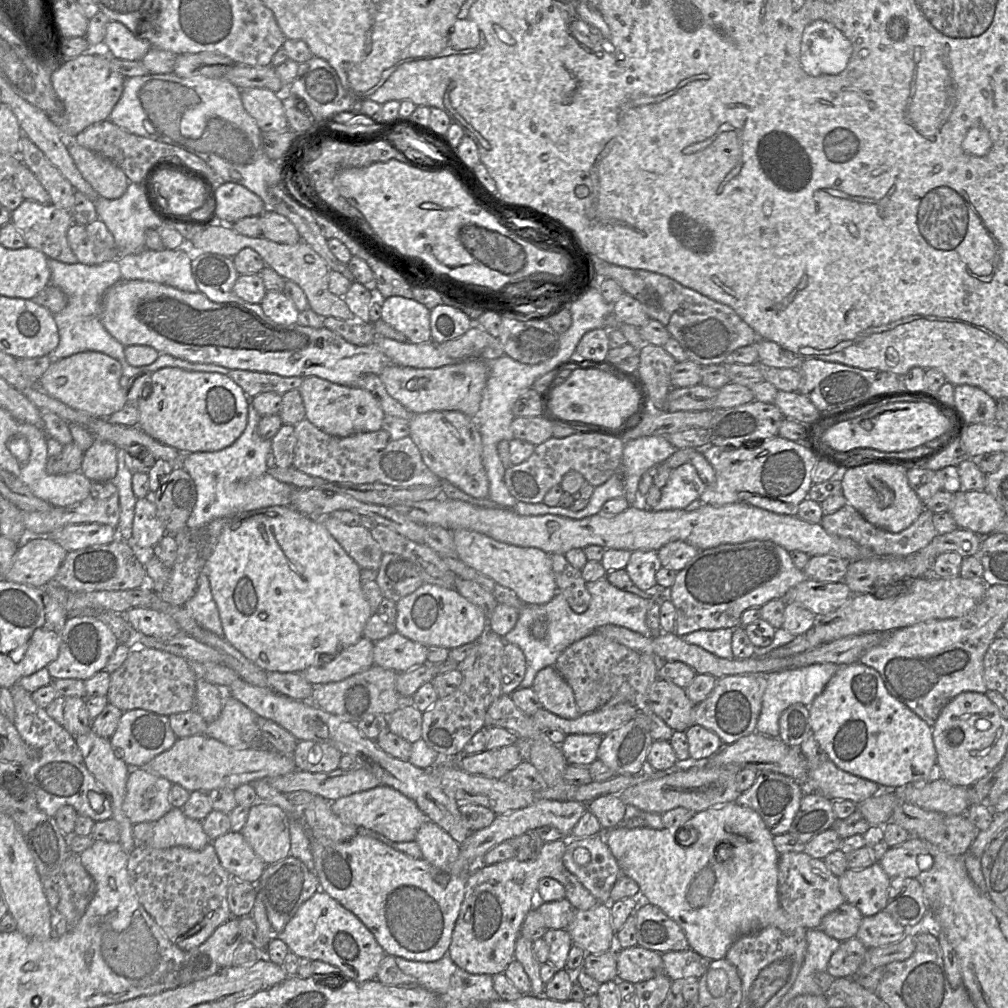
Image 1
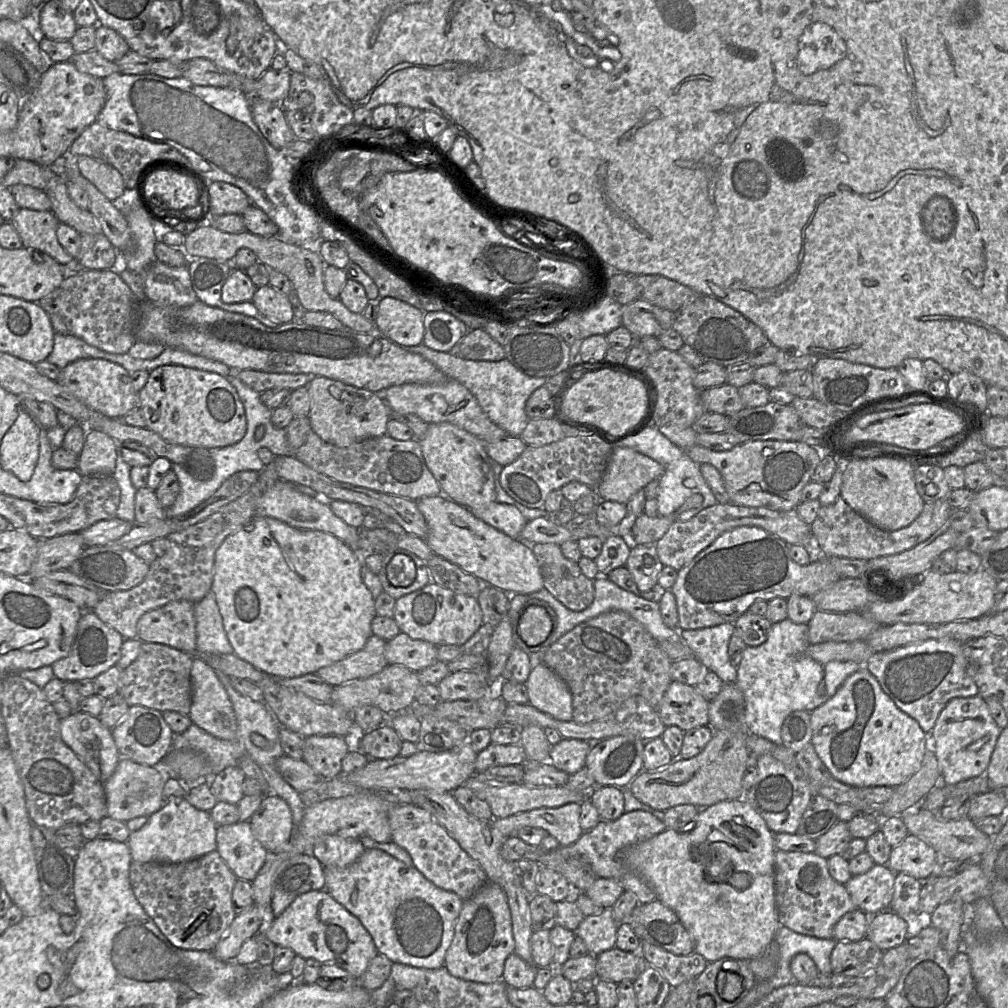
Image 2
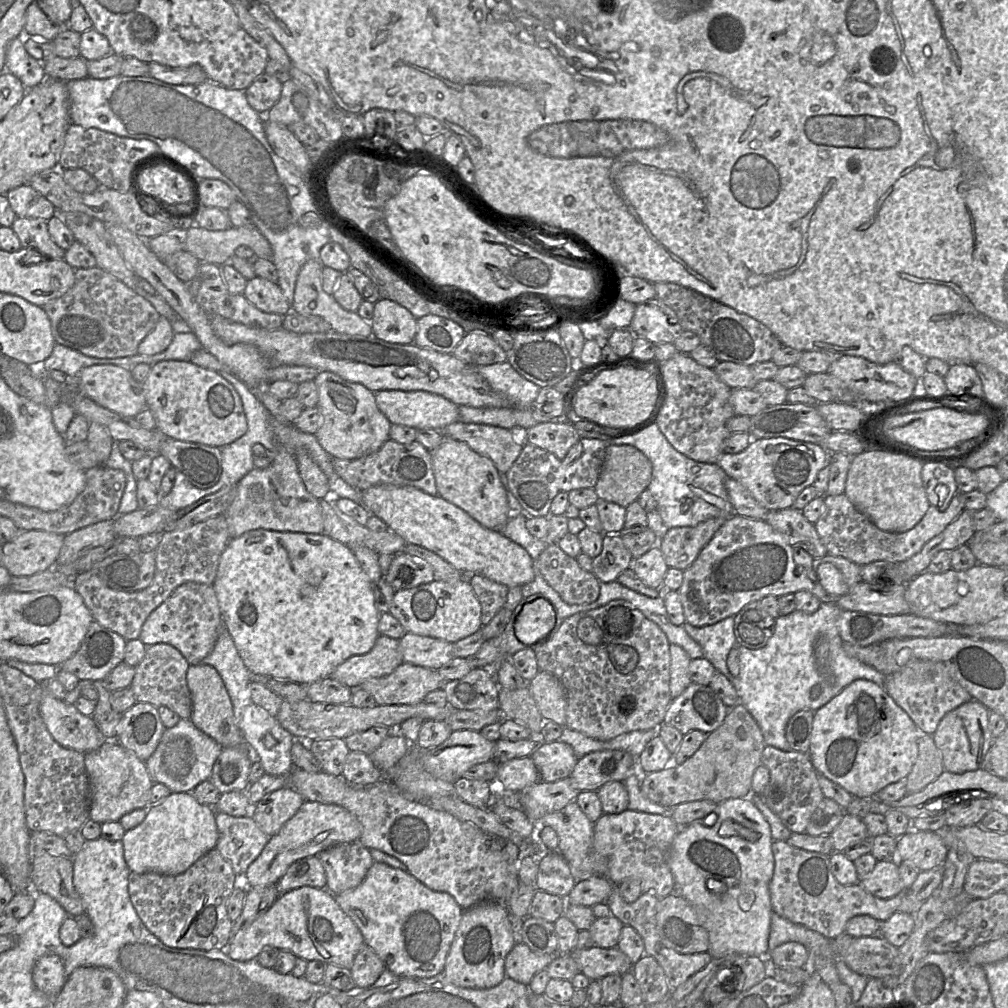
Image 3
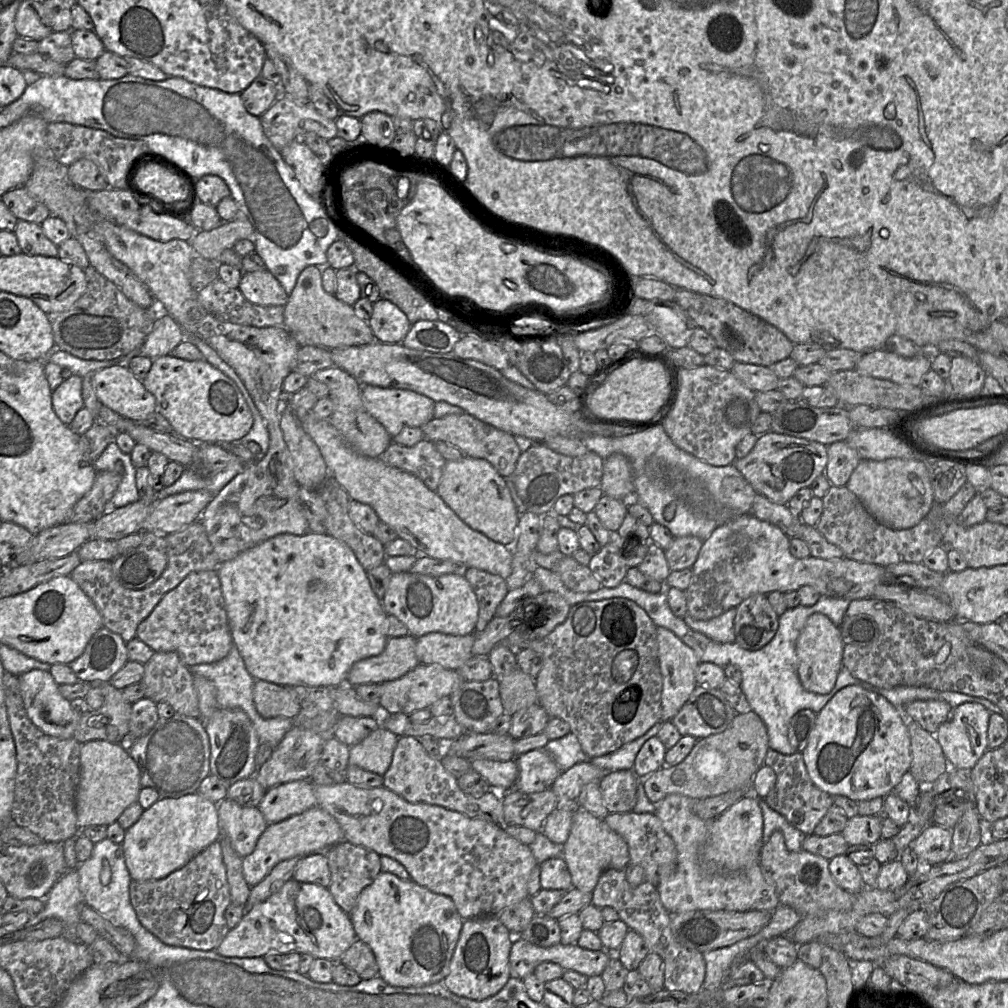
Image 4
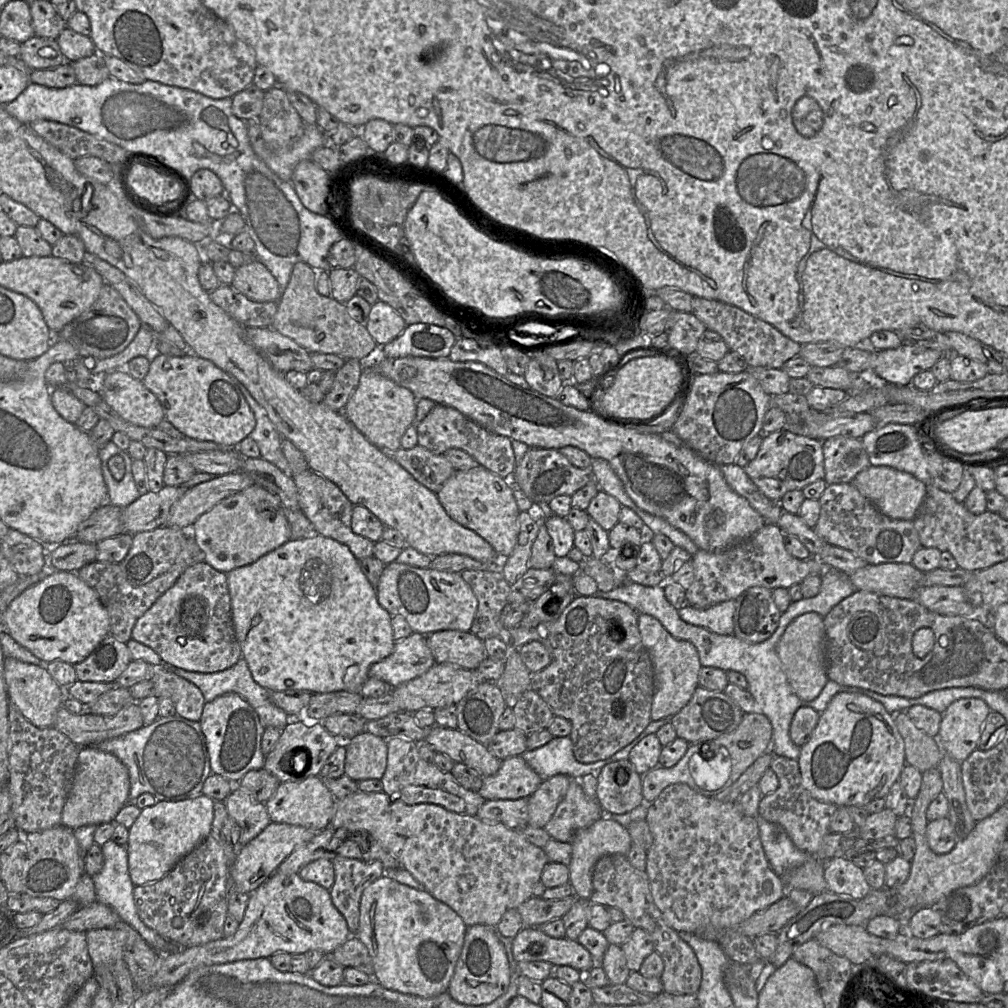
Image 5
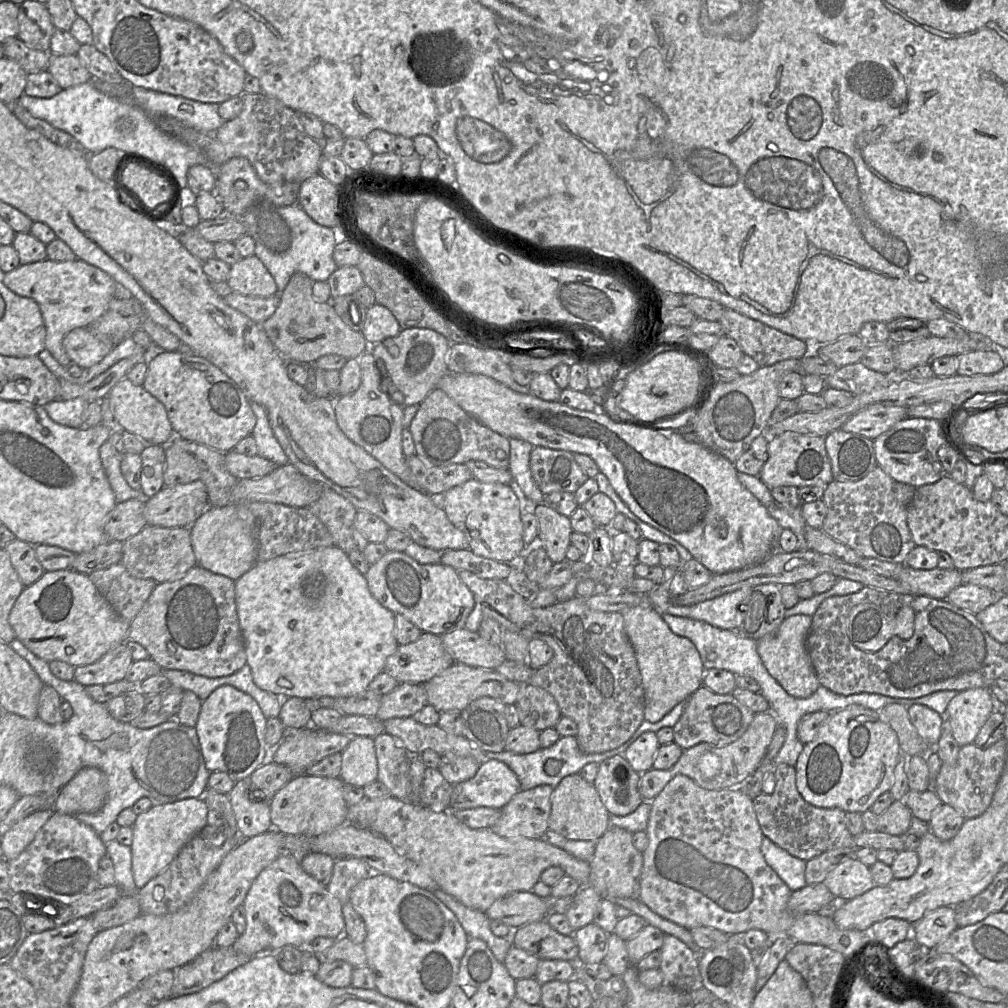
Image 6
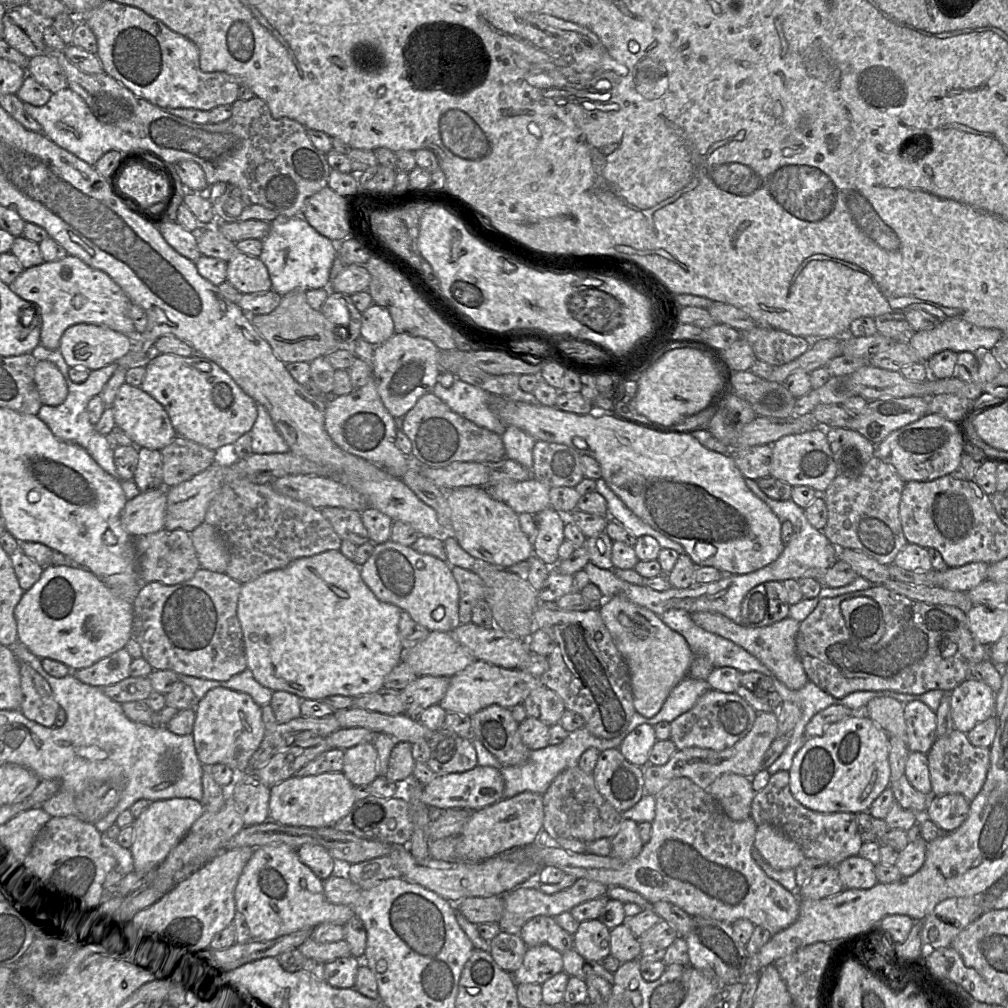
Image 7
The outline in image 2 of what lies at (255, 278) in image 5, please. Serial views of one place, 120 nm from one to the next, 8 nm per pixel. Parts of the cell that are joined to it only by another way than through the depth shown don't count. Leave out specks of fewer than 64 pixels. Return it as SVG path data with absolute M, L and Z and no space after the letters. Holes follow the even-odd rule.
M269 284L256 289L251 303L263 316L275 323L283 324L293 320L293 310L287 295Z

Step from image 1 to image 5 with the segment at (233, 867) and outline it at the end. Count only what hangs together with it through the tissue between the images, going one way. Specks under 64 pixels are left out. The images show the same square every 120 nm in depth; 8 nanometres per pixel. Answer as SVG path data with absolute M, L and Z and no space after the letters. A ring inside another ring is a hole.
M239 786L224 801L227 812L240 830L243 846L254 839L271 822L265 803L254 802Z

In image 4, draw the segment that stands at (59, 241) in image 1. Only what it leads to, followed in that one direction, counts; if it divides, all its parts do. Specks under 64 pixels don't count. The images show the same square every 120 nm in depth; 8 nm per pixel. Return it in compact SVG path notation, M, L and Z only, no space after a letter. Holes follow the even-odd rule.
M18 220L13 232L23 253L50 257L58 256L58 246L47 238L40 224Z

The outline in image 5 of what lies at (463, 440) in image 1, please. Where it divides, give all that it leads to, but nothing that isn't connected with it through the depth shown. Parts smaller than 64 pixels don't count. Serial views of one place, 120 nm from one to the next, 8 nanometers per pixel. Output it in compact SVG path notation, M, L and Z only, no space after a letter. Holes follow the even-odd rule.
M480 464L471 470L456 470L436 493L447 514L460 525L486 540L498 557L508 557L518 539L518 509L511 488L503 478Z

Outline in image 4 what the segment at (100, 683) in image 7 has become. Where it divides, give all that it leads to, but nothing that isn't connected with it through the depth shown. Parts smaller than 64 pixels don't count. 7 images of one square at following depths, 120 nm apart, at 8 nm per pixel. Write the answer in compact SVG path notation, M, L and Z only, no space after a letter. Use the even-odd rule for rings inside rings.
M102 627L82 655L68 665L79 681L109 682L129 661L126 644L120 635Z

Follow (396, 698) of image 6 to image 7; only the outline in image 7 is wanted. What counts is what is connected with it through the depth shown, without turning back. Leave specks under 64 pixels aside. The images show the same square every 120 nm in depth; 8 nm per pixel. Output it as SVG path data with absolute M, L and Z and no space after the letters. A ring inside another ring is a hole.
M420 676L401 691L405 714L418 718L428 707L439 704L445 696L451 677Z

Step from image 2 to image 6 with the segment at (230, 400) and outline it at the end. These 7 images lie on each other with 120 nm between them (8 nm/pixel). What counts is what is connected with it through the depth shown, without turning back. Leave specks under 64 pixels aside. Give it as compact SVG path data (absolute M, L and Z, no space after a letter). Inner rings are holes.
M161 352L149 362L142 387L164 405L175 436L220 453L233 450L255 427L256 416L240 388L194 352Z

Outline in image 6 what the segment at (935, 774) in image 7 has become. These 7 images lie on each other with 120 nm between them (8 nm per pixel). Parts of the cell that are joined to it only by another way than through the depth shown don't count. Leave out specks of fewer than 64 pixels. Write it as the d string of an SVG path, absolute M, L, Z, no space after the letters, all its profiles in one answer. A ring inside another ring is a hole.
M1004 738L986 749L980 749L973 743L965 745L959 749L955 765L941 763L933 790L943 804L954 808L965 819L976 818L991 804L1006 758L1007 743Z

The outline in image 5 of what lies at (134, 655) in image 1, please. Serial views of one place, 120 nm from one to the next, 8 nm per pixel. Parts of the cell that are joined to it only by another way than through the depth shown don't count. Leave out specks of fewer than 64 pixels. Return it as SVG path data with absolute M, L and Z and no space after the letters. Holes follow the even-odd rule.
M165 665L157 667L151 680L155 685L155 696L169 698L177 715L191 721L200 720L206 702L196 685L171 672Z

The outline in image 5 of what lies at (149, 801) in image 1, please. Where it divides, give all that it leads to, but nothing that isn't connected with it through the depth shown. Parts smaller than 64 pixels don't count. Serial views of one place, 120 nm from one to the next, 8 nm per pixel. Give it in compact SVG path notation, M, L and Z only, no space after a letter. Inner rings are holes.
M96 746L81 747L62 809L61 824L74 830L85 825L114 823L116 815L128 802L129 790L128 769L116 756L101 751Z

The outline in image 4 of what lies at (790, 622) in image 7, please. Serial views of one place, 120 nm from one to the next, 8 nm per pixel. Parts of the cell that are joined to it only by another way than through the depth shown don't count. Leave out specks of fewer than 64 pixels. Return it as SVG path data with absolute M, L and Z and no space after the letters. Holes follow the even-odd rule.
M821 614L810 615L796 641L797 671L802 687L811 693L828 694L842 668L844 639L840 627Z

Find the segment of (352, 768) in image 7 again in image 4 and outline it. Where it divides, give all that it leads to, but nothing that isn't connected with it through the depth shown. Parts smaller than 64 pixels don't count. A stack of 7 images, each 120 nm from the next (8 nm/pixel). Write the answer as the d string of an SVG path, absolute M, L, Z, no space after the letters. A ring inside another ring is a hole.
M380 726L349 749L348 765L382 775L389 769L398 736Z

